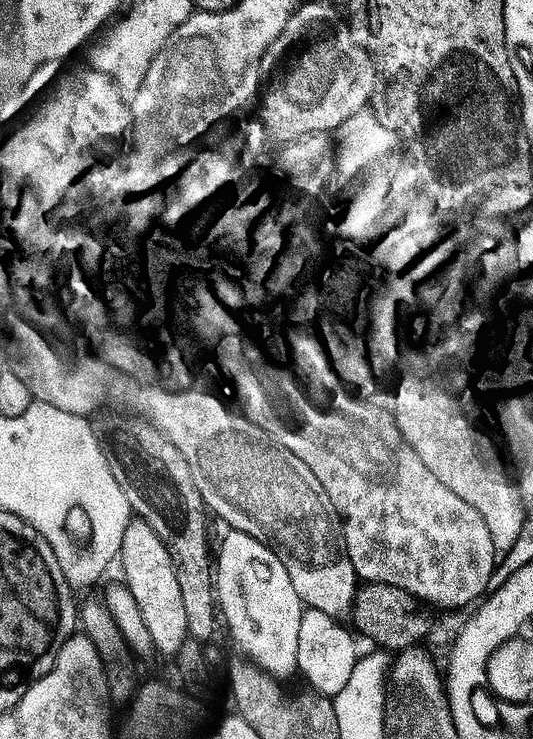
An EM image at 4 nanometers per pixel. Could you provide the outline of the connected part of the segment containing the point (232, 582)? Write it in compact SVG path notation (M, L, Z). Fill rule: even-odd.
M229 531L214 560L214 587L218 612L228 623L232 640L251 663L269 676L285 678L298 672L298 633L306 605L294 591L286 566L266 545L250 534Z

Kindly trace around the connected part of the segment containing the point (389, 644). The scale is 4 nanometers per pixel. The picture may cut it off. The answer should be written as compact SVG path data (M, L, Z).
M365 583L357 591L356 605L352 608L350 620L351 623L356 623L355 631L361 637L364 635L366 639L373 640L377 649L399 654L407 648L421 645L431 634L431 614L433 615L421 601L411 596L406 590L398 590L398 586Z

